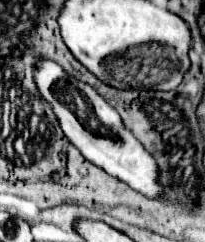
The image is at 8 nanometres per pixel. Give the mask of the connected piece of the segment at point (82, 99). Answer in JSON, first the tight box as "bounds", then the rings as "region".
{"bounds":[35,60,161,198],"region":[[[51,60],[39,62],[35,70],[35,82],[39,86],[41,96],[53,106],[69,142],[77,146],[89,162],[101,166],[105,172],[127,182],[133,190],[149,198],[161,196],[161,184],[157,182],[157,168],[153,156],[121,124],[121,118],[115,112],[115,108],[107,104],[89,84],[67,76],[63,68]]]}

